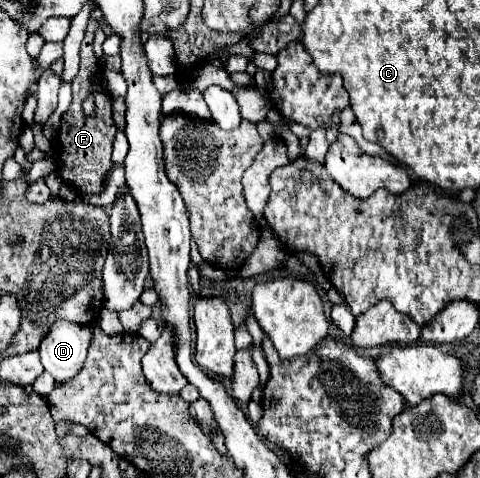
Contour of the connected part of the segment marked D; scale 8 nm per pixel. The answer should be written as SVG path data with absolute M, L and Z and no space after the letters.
M65 319L55 321L39 345L45 371L49 371L57 383L75 377L85 363L91 337L93 329L89 325L69 323Z

